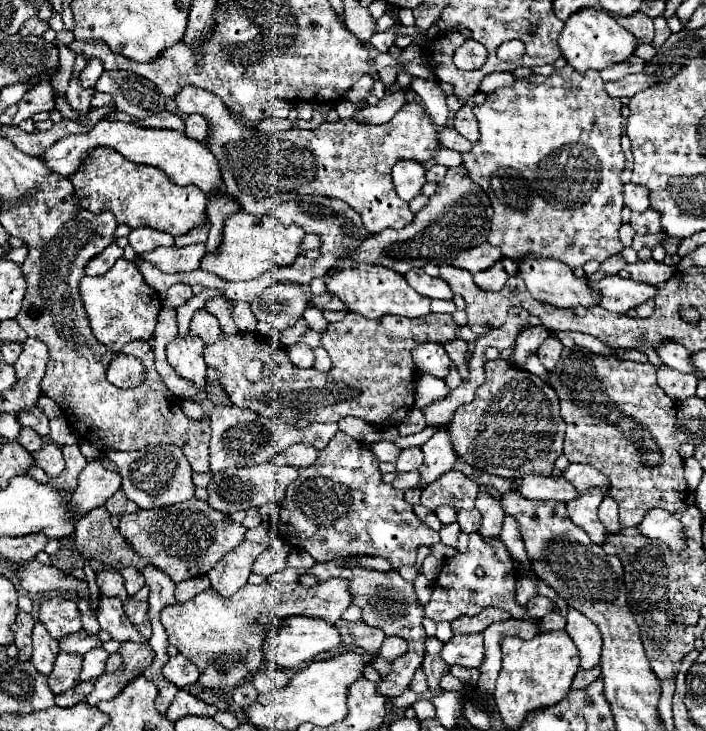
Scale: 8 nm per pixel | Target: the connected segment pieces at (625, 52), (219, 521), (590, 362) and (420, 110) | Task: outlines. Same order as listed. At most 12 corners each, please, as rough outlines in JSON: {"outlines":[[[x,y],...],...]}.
{"outlines":[[[605,10],[565,20],[559,50],[575,70],[627,60],[637,38]],[[207,502],[125,514],[139,556],[183,582],[247,530]],[[563,350],[563,454],[621,530],[683,508],[677,404],[653,364]],[[197,86],[225,190],[247,214],[339,198],[369,234],[415,214],[393,190],[437,132],[421,104],[387,124],[257,132]]]}

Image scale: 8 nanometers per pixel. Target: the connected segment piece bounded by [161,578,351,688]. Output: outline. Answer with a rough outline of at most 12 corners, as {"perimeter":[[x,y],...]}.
{"perimeter":[[349,580],[207,588],[165,606],[169,642],[203,688],[235,688],[261,668],[279,622],[335,624]]}

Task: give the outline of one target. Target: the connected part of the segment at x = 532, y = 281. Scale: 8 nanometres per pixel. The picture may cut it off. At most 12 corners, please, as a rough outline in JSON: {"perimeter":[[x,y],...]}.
{"perimeter":[[525,258],[517,268],[535,300],[591,308],[601,294],[565,262]]}

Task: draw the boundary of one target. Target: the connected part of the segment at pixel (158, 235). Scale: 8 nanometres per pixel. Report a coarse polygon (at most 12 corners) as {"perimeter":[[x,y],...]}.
{"perimeter":[[135,228],[129,244],[137,254],[173,246],[173,236]]}

